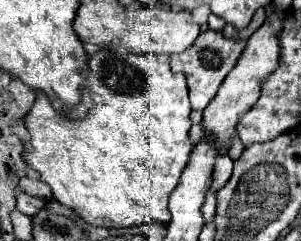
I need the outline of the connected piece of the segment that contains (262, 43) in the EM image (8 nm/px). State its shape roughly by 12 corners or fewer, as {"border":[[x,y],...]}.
{"border":[[283,18],[247,40],[245,54],[203,112],[203,126],[231,144],[237,118],[277,68]]}

